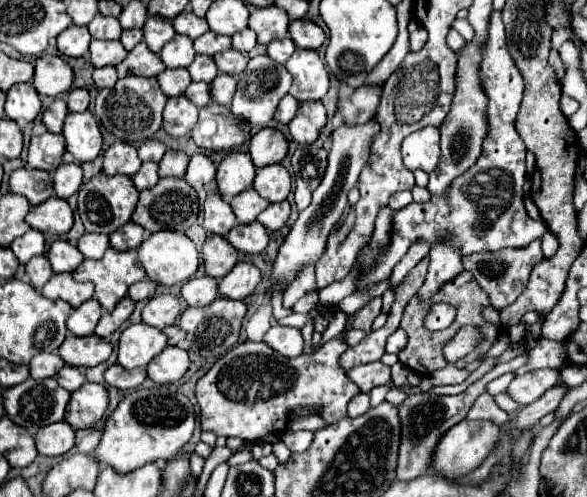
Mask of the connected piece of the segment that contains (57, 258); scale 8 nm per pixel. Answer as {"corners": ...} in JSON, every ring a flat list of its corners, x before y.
{"corners":[[59,239,59,241,55,241,51,245,47,257,49,257,51,267,53,267,55,273,71,273,85,259,75,245,71,245,71,243,63,241,63,239]]}

